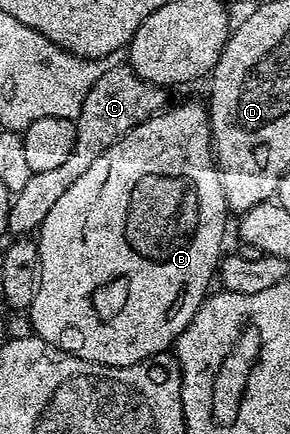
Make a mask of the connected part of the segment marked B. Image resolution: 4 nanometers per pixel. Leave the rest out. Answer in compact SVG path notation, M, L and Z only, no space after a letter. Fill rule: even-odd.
M188 101L185 105L165 108L140 125L136 125L114 147L110 147L94 164L66 187L66 192L50 207L46 219L42 219L38 230L36 250L40 256L40 281L36 285L36 294L32 300L31 332L46 343L58 347L63 353L74 355L78 359L93 361L95 365L110 367L130 367L139 361L145 361L158 354L171 350L176 340L186 331L190 319L198 311L205 297L209 296L208 284L214 281L218 266L222 260L220 244L224 241L224 224L230 218L226 195L222 191L220 170L216 167L216 158L212 152L212 129L208 126L208 110L203 104Z

